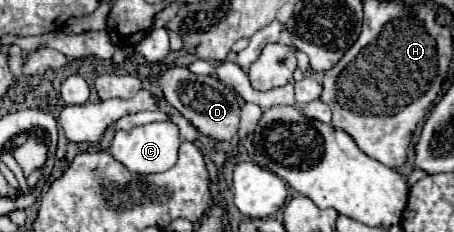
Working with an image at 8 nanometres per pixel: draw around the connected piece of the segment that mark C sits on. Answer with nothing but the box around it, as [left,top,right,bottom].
[110,120,180,174]

